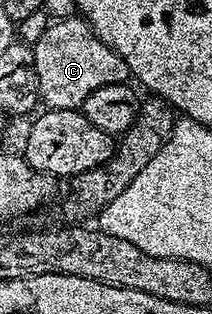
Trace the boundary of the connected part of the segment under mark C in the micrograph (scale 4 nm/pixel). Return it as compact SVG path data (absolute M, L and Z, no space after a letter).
M74 17L71 19L59 19L50 22L47 33L43 33L43 37L39 37L39 41L32 44L33 56L35 57L35 73L39 77L39 93L41 94L40 102L46 108L55 111L72 111L80 108L83 101L87 101L87 97L91 97L91 93L95 93L95 89L103 89L103 85L108 83L123 83L130 78L129 70L127 69L127 61L123 61L123 57L119 57L119 53L115 53L99 36L89 28L89 24L85 22L84 18Z

